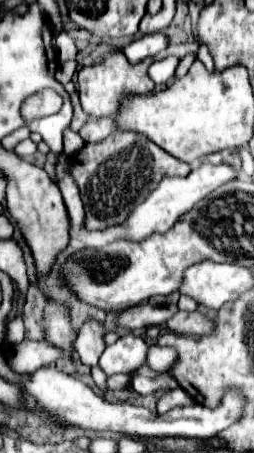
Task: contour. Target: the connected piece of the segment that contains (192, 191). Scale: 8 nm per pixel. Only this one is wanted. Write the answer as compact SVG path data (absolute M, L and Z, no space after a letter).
M202 163L198 169L194 169L190 175L186 177L162 177L162 181L158 183L158 187L144 199L144 203L140 203L122 223L122 227L126 229L126 233L122 235L124 241L144 241L154 233L166 233L170 227L174 227L174 223L188 211L192 211L192 207L196 203L200 203L204 197L208 197L212 191L216 191L220 185L234 181L238 177L238 171L232 165L220 163L220 165L212 165L212 163Z

